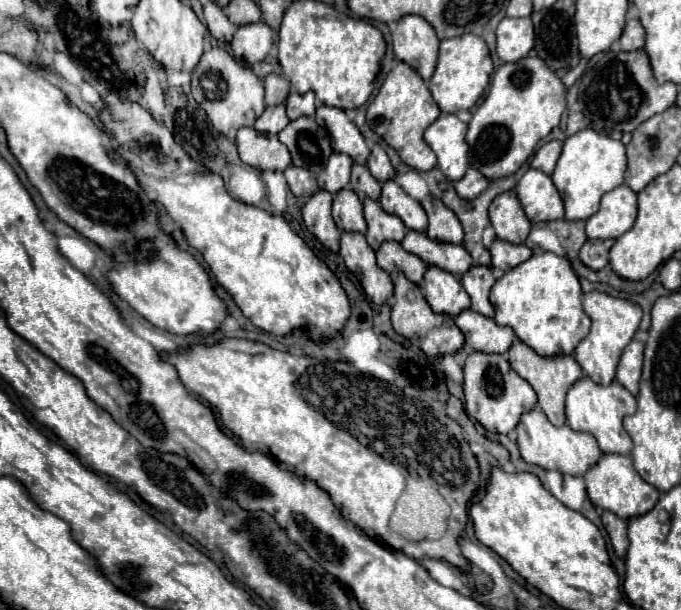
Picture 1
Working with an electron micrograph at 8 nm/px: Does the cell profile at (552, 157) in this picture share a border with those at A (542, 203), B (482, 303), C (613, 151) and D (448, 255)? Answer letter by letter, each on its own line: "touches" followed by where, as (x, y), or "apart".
A: touches (540, 170)
B: apart
C: touches (559, 156)
D: apart

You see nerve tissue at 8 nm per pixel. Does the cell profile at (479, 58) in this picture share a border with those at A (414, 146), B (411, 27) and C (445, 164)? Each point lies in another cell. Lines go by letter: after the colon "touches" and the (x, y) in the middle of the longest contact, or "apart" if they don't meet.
A: touches (433, 97)
B: touches (436, 61)
C: touches (450, 113)

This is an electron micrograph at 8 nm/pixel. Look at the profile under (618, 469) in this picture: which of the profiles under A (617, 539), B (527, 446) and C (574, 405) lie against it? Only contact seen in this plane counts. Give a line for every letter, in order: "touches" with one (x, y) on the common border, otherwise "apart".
A: touches (614, 513)
B: touches (591, 465)
C: touches (615, 453)

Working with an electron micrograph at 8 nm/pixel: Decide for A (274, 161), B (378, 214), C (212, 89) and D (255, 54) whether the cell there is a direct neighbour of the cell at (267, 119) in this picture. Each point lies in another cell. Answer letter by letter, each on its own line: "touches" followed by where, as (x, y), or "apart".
A: touches (264, 132)
B: apart
C: touches (259, 116)
D: apart

